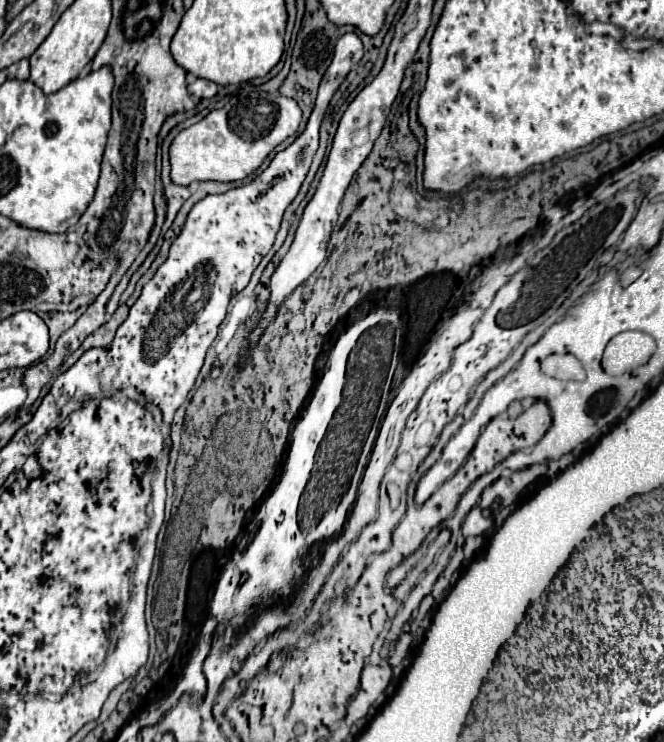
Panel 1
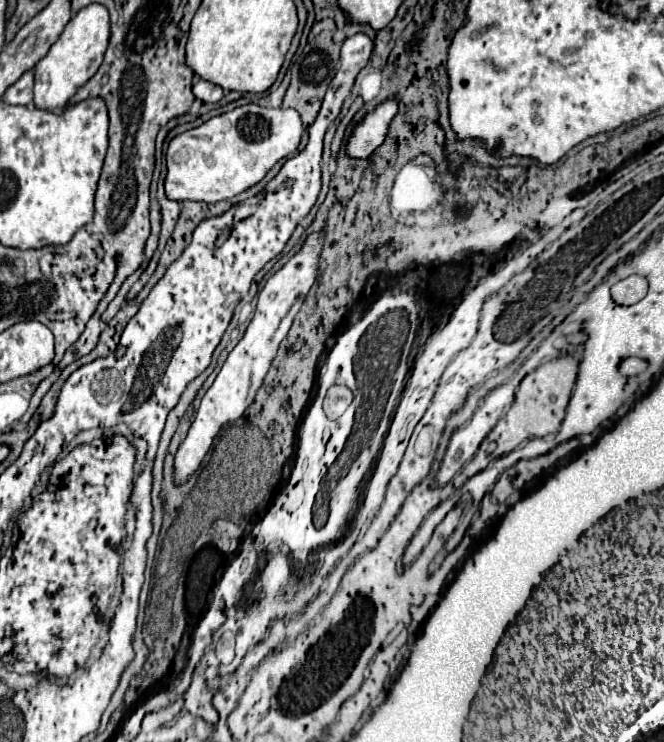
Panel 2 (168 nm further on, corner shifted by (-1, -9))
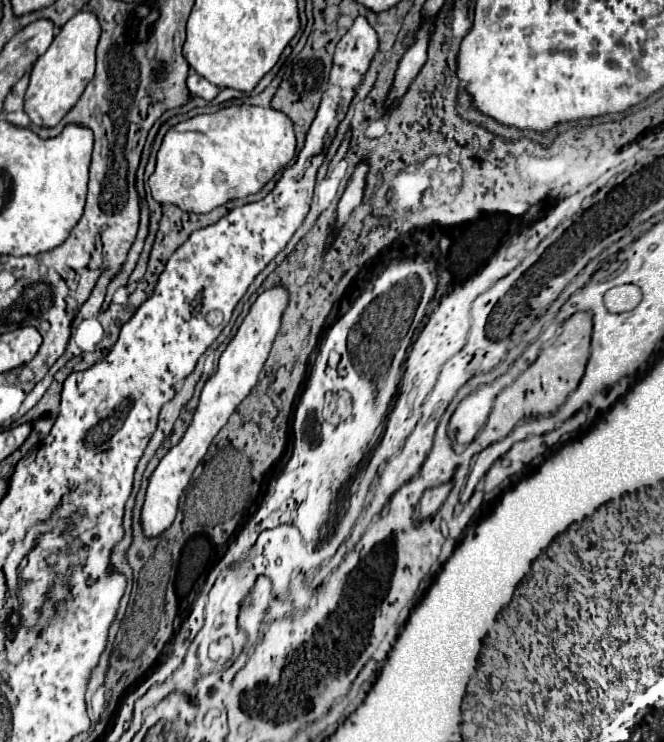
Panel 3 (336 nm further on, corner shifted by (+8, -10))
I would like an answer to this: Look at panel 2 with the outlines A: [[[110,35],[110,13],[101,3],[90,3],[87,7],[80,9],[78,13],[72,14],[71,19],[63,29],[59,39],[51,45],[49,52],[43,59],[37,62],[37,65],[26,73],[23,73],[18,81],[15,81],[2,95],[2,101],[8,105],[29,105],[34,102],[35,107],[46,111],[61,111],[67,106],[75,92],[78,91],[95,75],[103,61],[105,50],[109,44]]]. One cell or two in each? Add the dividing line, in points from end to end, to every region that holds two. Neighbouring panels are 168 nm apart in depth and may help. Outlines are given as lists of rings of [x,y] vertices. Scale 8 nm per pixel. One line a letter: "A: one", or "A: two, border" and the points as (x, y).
A: two, border (32, 70), (33, 86), (34, 101)

